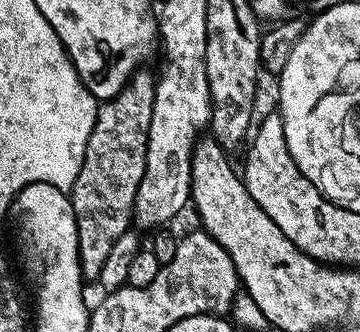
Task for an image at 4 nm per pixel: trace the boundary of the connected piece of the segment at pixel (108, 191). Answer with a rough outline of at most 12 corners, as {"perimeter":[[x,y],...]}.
{"perimeter":[[156,81],[97,112],[69,191],[84,279],[132,225]]}

